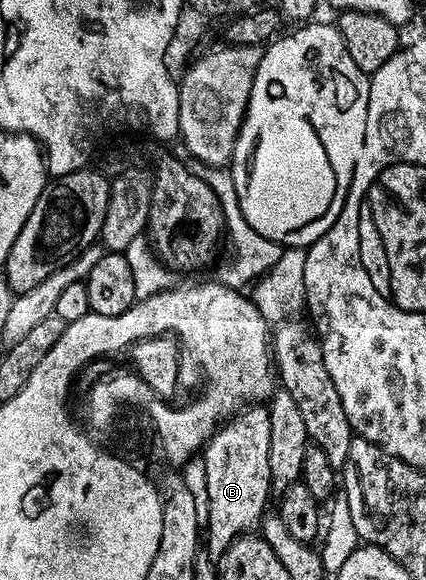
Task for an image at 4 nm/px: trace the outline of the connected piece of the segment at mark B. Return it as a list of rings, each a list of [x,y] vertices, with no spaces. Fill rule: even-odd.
[[[251,405],[230,416],[207,440],[201,451],[201,460],[205,465],[209,501],[205,550],[212,557],[221,557],[236,537],[254,532],[260,526],[268,510],[267,498],[273,495],[269,473],[269,413],[266,406]]]

